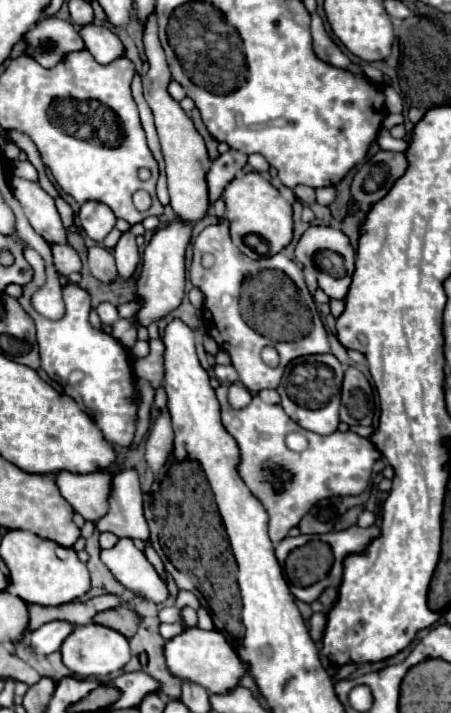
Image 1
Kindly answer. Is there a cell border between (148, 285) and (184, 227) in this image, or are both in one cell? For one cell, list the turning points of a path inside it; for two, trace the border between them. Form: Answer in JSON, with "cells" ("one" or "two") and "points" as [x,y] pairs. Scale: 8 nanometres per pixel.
{"cells":"one","points":[[153,264]]}

